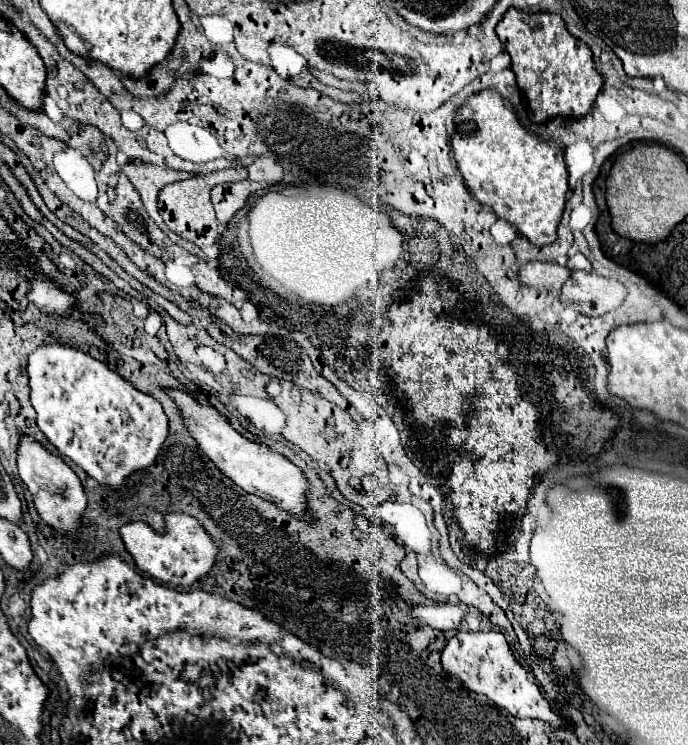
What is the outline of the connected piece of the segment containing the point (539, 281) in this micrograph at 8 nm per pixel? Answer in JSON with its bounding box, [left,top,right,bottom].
[520,261,570,291]

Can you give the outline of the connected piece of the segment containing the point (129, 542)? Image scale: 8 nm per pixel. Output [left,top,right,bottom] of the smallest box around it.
[120,513,218,587]

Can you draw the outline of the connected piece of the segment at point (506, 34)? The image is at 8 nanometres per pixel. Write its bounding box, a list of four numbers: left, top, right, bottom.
[496,9,604,125]

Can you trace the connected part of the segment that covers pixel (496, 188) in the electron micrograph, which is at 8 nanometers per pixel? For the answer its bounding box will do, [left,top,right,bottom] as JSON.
[450,89,568,247]

